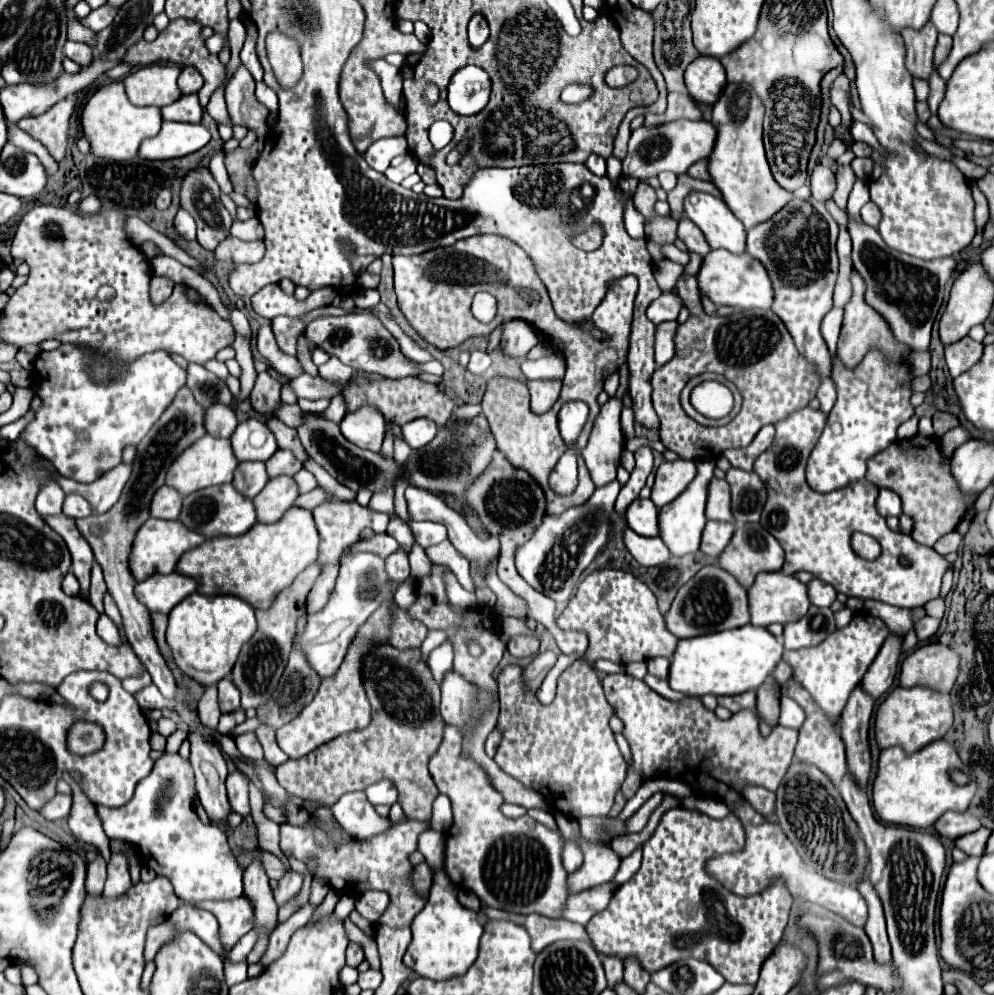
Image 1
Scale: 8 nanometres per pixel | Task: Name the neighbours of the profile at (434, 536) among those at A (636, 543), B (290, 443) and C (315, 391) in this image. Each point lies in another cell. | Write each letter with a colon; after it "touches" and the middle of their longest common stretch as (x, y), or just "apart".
A: apart
B: apart
C: apart

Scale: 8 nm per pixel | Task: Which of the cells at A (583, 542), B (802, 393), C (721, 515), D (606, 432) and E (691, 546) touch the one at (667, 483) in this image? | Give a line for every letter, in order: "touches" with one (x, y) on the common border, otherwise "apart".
A: apart
B: touches (687, 458)
C: apart
D: apart
E: touches (684, 489)

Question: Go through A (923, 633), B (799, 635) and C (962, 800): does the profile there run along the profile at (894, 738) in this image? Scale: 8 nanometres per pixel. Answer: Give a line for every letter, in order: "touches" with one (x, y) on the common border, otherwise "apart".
A: apart
B: apart
C: touches (914, 751)

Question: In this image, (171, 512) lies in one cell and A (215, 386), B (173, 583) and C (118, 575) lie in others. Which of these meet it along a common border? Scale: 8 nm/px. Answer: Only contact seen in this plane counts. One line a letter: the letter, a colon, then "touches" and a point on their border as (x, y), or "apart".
A: apart
B: apart
C: touches (151, 500)

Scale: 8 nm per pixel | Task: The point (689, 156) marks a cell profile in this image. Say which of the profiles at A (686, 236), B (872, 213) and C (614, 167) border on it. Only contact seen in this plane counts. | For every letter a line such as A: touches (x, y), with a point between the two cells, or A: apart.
A: apart
B: apart
C: touches (621, 168)

